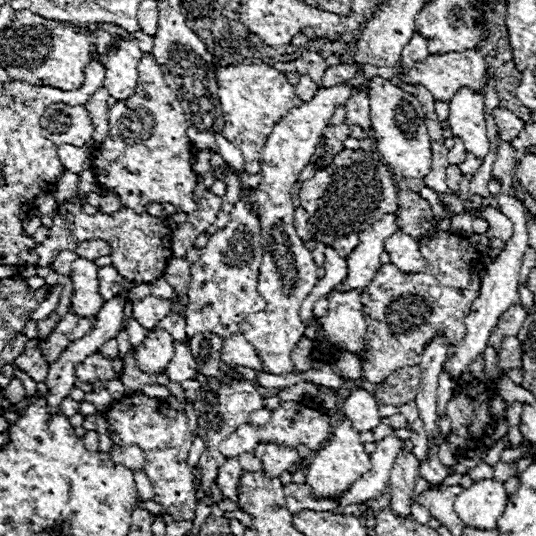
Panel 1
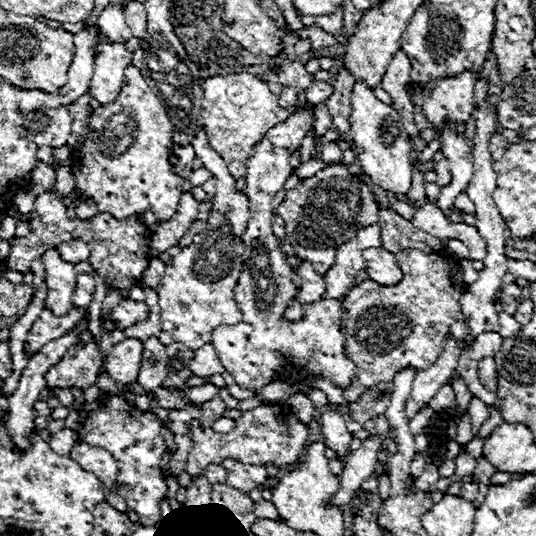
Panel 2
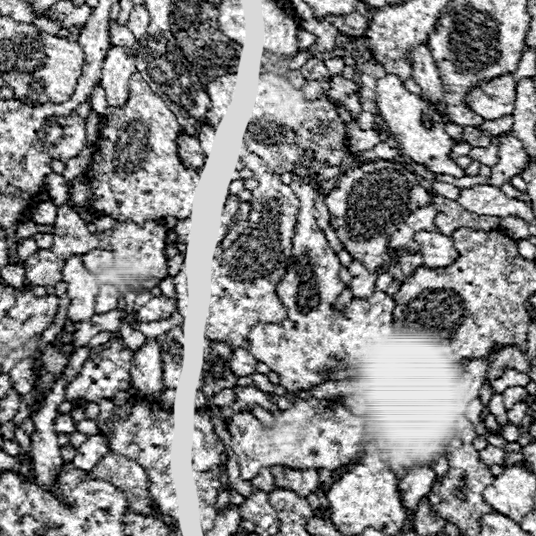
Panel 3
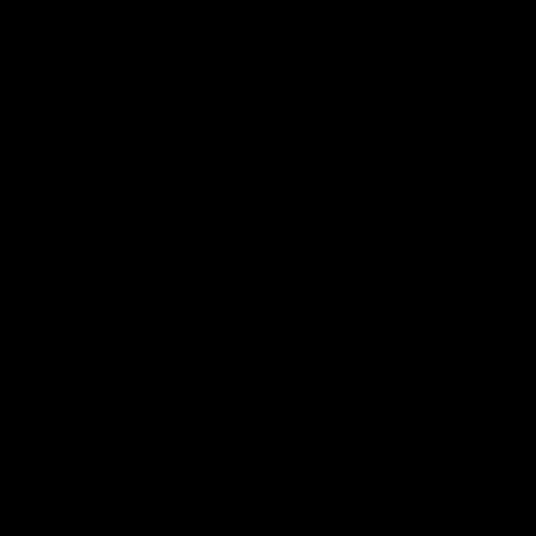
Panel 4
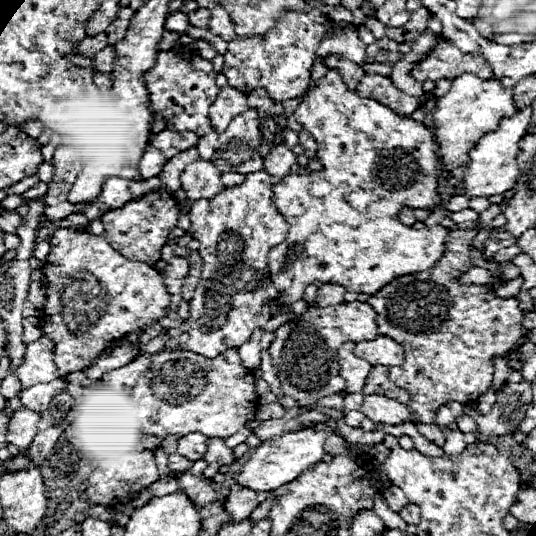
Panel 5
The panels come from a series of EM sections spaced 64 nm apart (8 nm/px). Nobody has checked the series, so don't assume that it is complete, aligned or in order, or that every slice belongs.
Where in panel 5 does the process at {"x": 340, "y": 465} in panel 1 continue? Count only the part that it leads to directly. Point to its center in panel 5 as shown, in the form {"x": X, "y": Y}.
{"x": 475, "y": 106}

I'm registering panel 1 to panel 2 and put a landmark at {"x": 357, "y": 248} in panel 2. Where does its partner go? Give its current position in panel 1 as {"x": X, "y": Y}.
{"x": 380, "y": 233}

